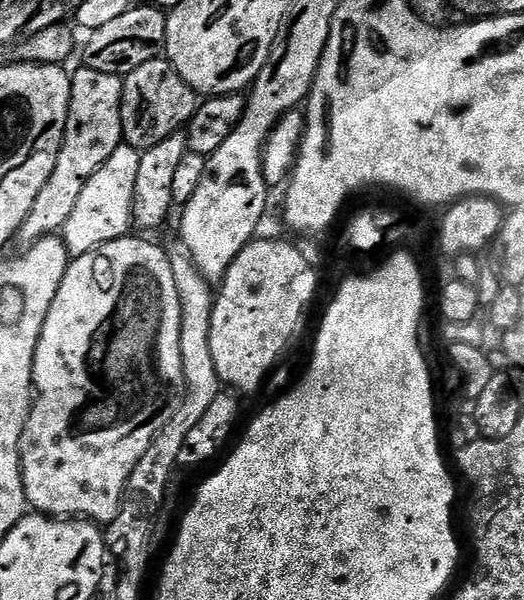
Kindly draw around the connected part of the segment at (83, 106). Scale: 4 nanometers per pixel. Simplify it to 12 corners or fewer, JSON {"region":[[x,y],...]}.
{"region":[[79,66],[52,177],[17,242],[57,236],[123,146],[123,76]]}

